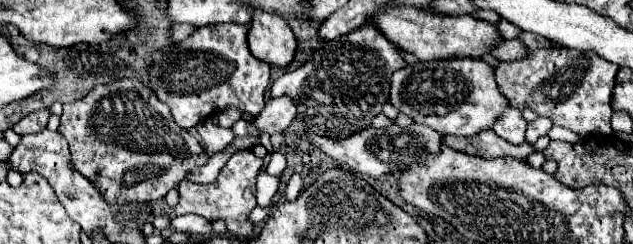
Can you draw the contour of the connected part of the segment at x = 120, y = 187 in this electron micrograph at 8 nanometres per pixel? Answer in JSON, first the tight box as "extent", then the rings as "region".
{"extent":[60,78,210,204],"region":[[[136,78],[96,86],[82,100],[64,104],[60,132],[70,144],[74,168],[114,204],[164,198],[192,168],[210,158],[200,142],[174,122],[170,108]]]}

